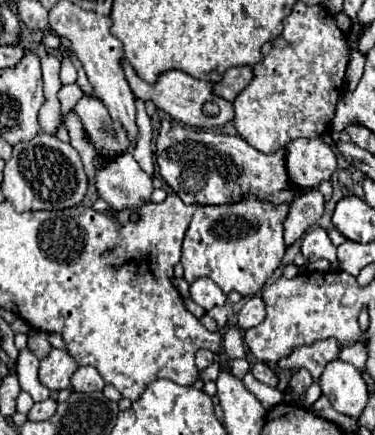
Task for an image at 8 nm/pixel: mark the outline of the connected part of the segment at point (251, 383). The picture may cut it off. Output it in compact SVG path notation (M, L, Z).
M250 372L244 376L242 382L244 382L244 386L262 402L262 406L264 406L266 410L270 410L272 406L276 406L276 404L282 402L282 392L280 392L280 390L270 388L270 386L264 386L264 384L258 382Z

